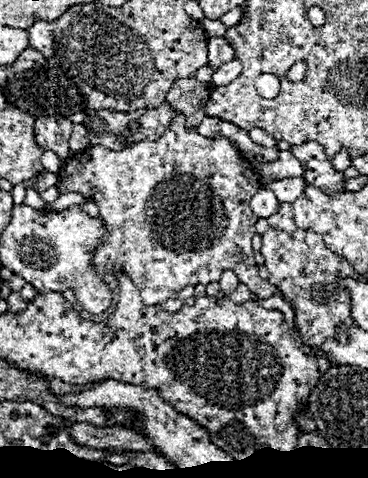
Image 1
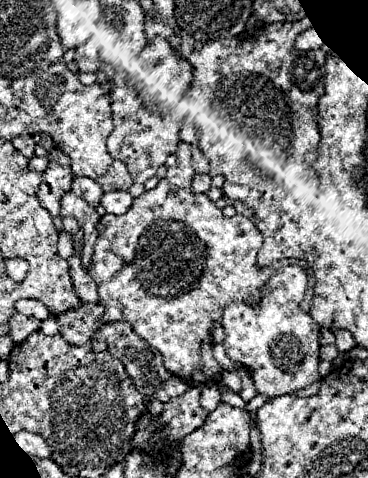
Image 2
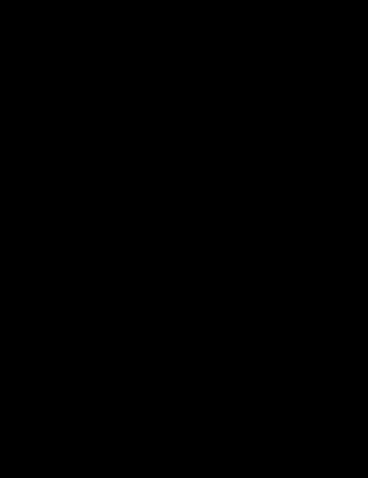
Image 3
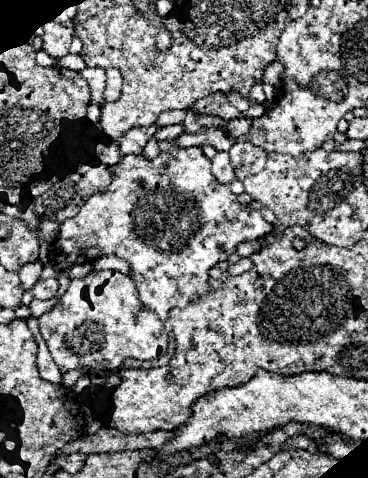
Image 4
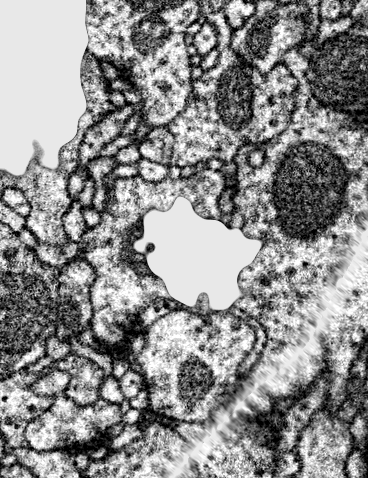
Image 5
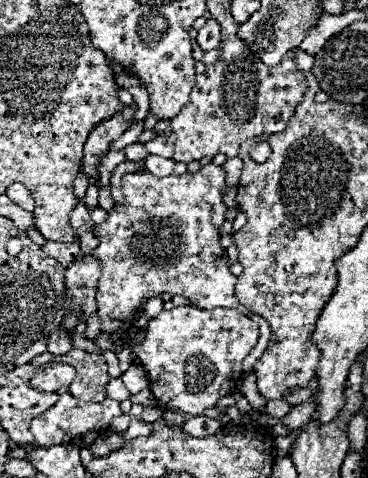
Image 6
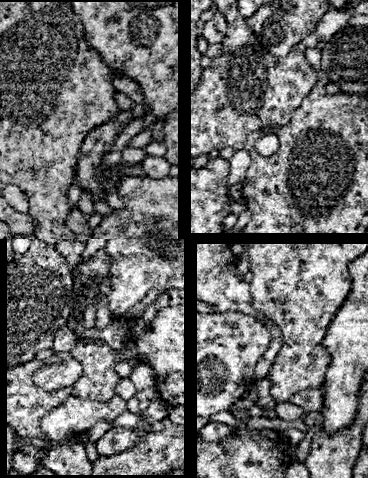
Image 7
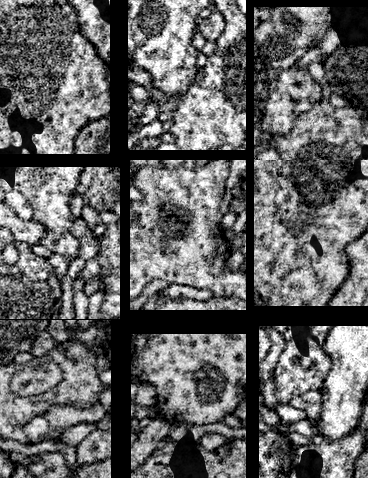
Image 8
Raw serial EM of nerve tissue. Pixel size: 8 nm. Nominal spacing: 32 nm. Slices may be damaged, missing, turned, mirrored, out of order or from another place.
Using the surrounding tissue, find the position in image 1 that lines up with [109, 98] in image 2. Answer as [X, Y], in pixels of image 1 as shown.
[350, 260]

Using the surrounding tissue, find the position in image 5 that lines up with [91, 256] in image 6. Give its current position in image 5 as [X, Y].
[87, 261]

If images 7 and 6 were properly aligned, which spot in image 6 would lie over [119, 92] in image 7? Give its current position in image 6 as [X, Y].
[125, 90]

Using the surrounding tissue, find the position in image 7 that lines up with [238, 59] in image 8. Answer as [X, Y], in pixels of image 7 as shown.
[240, 62]

